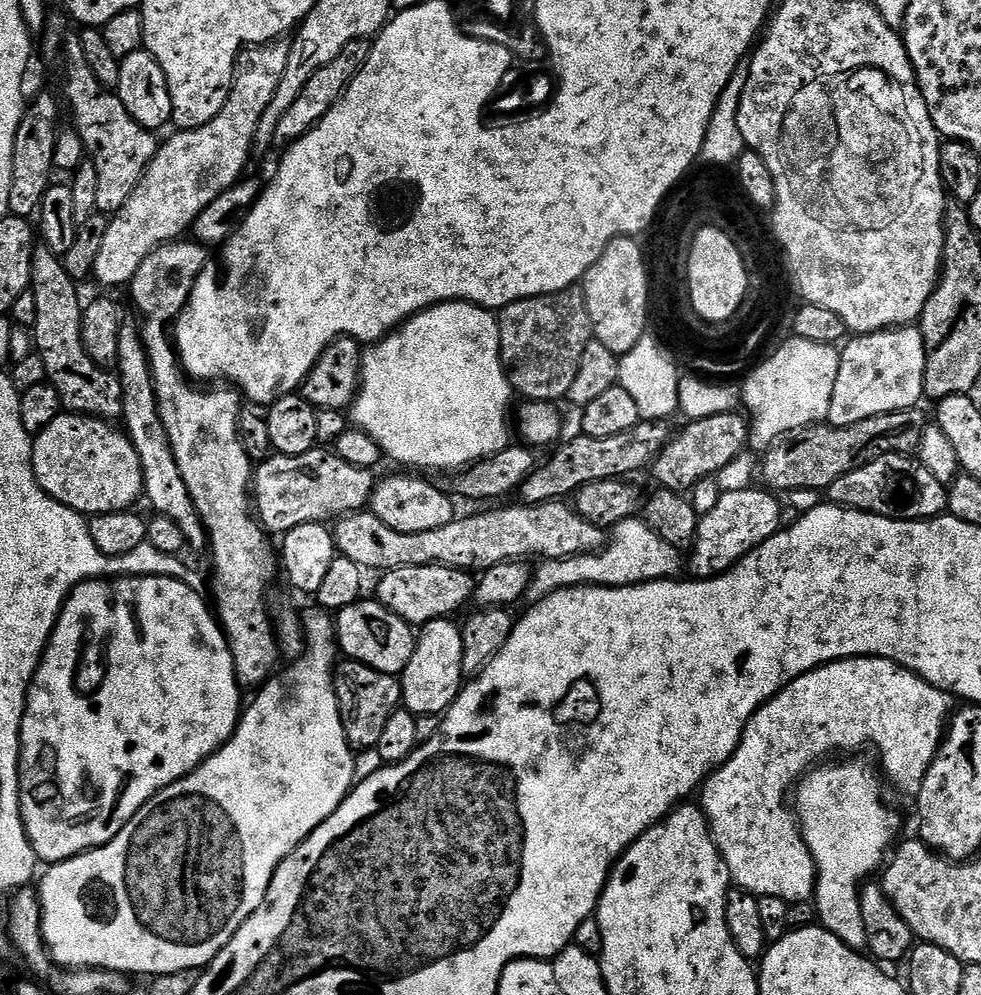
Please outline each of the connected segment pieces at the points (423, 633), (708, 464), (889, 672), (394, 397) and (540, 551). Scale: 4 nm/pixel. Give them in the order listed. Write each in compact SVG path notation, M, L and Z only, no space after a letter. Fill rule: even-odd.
M452 618L435 620L419 629L414 646L414 654L410 654L410 662L406 662L400 681L400 694L403 707L417 716L441 715L455 702L465 683L462 666L462 634L461 625Z
M736 410L719 412L710 418L685 423L685 428L677 436L675 433L652 461L650 473L657 480L655 483L671 492L688 494L695 484L702 483L707 476L715 477L734 458L744 454L750 444L750 420L738 413Z
M855 656L849 660L835 660L832 664L824 664L820 668L815 668L798 678L794 678L794 682L786 685L776 697L766 701L752 715L750 722L746 726L746 730L742 734L742 738L738 742L738 750L734 750L732 757L717 772L712 773L704 781L698 792L698 797L700 796L700 800L698 799L699 807L704 810L704 816L708 820L708 829L712 832L712 837L718 846L721 858L726 862L731 883L735 887L741 888L744 892L752 893L757 898L761 896L773 896L774 898L782 898L788 904L809 903L816 895L816 863L806 846L804 833L800 831L800 825L794 815L793 809L790 807L790 793L793 791L794 785L809 770L817 767L821 762L827 761L831 757L828 756L831 752L856 754L859 753L856 752L859 748L864 748L867 744L873 744L880 751L881 765L879 764L879 767L882 769L887 783L889 780L904 796L909 796L909 798L919 796L922 790L922 782L926 778L926 770L930 770L930 766L934 762L934 758L938 754L938 750L946 735L946 725L950 720L948 707L952 703L954 703L954 700L949 693L944 692L941 688L935 688L930 682L923 680L916 672L906 670L902 665L895 664L893 660L883 660L877 656Z
M453 302L450 304L436 304L432 308L426 308L423 312L416 313L409 320L405 320L395 332L375 341L372 348L363 353L362 367L360 370L360 393L356 395L356 402L350 409L350 420L355 427L366 430L374 442L378 442L381 453L400 464L409 464L409 469L429 468L432 472L448 472L455 474L475 464L477 460L485 460L494 454L498 454L503 448L508 447L508 424L510 428L510 408L508 403L514 400L512 384L508 380L504 367L500 362L500 321L487 308L479 308L477 304Z
M563 499L547 500L541 504L526 504L523 502L515 502L509 508L500 508L504 506L492 506L489 512L480 512L477 516L464 516L453 518L450 522L446 522L446 526L438 526L438 530L422 530L418 534L410 534L409 532L399 532L390 526L386 526L386 522L382 522L382 518L378 518L371 510L362 512L351 512L348 516L341 516L334 524L334 535L336 537L336 551L341 556L350 558L350 562L354 562L358 567L365 570L373 568L376 574L383 574L390 570L398 570L402 566L450 566L454 570L462 570L463 572L471 572L473 574L483 574L487 568L498 566L507 560L518 560L521 562L531 561L531 556L540 556L541 561L546 560L566 560L569 556L585 556L591 552L599 552L605 547L606 532L605 529L594 526L594 522L586 522L586 518L582 518L582 514L576 512L575 507L571 503L565 502Z

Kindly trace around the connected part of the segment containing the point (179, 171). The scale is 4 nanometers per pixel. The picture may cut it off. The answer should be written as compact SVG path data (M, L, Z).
M281 38L269 44L248 46L236 58L236 77L222 110L210 122L177 131L157 147L154 158L134 194L108 221L102 251L94 262L92 276L108 288L131 285L138 266L163 244L171 244L195 224L198 214L226 190L240 183L248 155L253 155L256 131L290 58L290 43Z

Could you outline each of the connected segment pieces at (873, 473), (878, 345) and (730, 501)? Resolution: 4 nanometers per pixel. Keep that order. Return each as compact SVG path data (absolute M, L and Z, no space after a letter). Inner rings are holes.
M891 452L885 456L879 456L858 470L850 470L850 474L842 474L842 478L838 478L826 490L826 496L831 503L836 504L839 508L853 508L855 512L869 512L875 516L888 516L892 520L933 520L935 516L945 515L948 510L948 490L946 485L942 482L938 482L938 478L934 478L934 474L930 474L930 470L926 470L926 466L922 466L919 459L913 458L908 454L901 454L898 452Z
M919 327L856 334L839 351L841 366L826 419L832 427L854 426L854 422L866 422L866 418L916 408L919 400L925 399L926 348Z
M753 486L748 489L721 492L716 496L712 509L700 516L700 525L696 531L696 540L686 556L686 568L697 580L709 580L729 572L750 550L762 546L766 538L780 531L779 510L781 501L771 491Z

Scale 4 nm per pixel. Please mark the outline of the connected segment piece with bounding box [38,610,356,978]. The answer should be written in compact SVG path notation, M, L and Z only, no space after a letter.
M315 610L316 612L304 612L302 619L304 622L304 653L292 663L287 665L288 669L284 673L281 671L279 674L273 675L255 693L256 696L252 700L252 705L243 709L240 722L236 725L236 732L228 743L222 745L216 753L210 757L209 760L198 765L190 775L183 776L178 782L174 782L170 786L166 786L154 798L150 798L150 802L146 802L146 806L142 806L142 810L138 810L138 814L134 814L134 818L130 818L130 822L126 822L126 826L120 833L115 836L109 844L103 844L100 848L91 848L89 852L83 852L80 856L75 856L73 860L63 860L60 864L51 865L47 869L48 873L44 876L44 881L41 882L40 888L38 887L38 899L40 902L40 928L44 931L44 942L48 945L48 953L52 955L52 961L59 964L61 968L69 970L74 968L105 968L111 972L123 972L125 974L133 974L137 972L140 976L148 976L147 978L155 978L162 974L174 974L178 970L190 970L191 968L199 968L201 970L208 967L212 963L212 959L217 956L223 948L230 942L230 938L234 938L234 934L242 926L242 922L246 922L250 918L250 914L254 914L254 910L258 910L258 906L262 906L262 902L266 898L266 890L272 881L272 875L278 870L278 866L287 858L293 850L295 850L301 842L304 841L308 835L312 833L315 828L322 826L334 814L334 810L338 810L338 806L348 793L354 787L356 780L356 758L354 749L348 744L348 739L344 733L342 726L342 718L338 710L338 698L336 697L336 682L334 673L338 663L338 645L336 643L336 626L333 617L323 610Z

